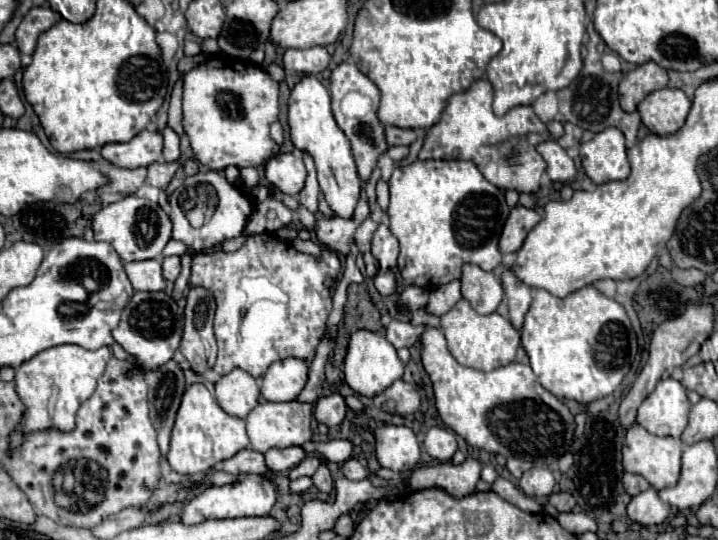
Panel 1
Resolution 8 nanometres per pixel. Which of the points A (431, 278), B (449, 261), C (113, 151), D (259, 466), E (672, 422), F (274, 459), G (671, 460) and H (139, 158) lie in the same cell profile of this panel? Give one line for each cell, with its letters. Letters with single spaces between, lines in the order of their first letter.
A B
C H
D
E
F
G

